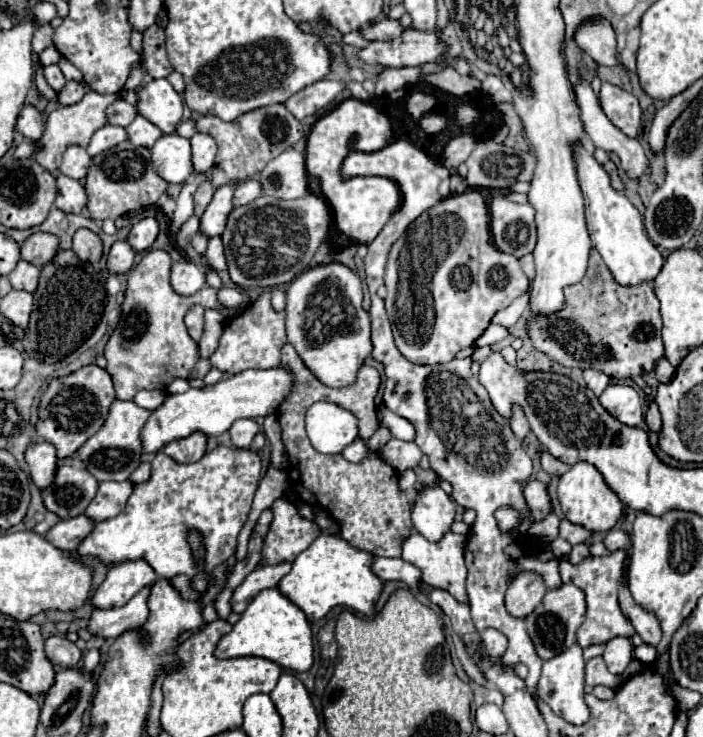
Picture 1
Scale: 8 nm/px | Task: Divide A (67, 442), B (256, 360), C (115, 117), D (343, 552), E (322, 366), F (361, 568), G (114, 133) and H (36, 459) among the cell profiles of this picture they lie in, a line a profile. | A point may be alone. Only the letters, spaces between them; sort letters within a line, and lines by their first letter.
A
B
C
D F
E
G
H

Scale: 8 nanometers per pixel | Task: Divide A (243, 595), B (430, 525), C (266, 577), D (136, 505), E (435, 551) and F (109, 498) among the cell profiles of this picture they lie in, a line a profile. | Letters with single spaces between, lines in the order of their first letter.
A C
B
D
E
F

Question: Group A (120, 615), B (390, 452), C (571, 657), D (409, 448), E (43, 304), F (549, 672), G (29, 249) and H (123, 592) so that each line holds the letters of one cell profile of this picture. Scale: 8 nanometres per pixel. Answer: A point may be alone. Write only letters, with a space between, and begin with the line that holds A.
A
B D
C F
E
G
H

